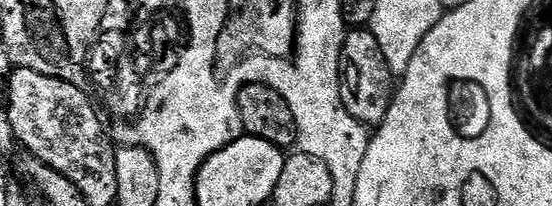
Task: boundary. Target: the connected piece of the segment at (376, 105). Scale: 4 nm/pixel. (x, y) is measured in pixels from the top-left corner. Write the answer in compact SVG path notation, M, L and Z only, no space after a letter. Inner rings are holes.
M353 28L341 42L341 55L337 65L337 89L341 92L343 108L366 128L376 128L387 116L395 93L395 76L383 60L383 50L375 40L372 29Z

